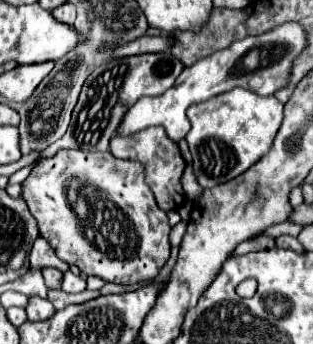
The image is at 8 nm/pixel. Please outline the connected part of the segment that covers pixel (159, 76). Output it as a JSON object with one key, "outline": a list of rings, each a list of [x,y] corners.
{"outline":[[[171,51],[163,53],[145,53],[145,55],[131,55],[119,57],[99,65],[85,81],[79,101],[73,109],[71,129],[59,139],[59,145],[49,145],[41,155],[55,155],[59,149],[83,149],[83,151],[109,151],[109,141],[119,127],[119,121],[125,115],[125,107],[131,107],[143,95],[161,95],[179,77],[185,69]]]}

